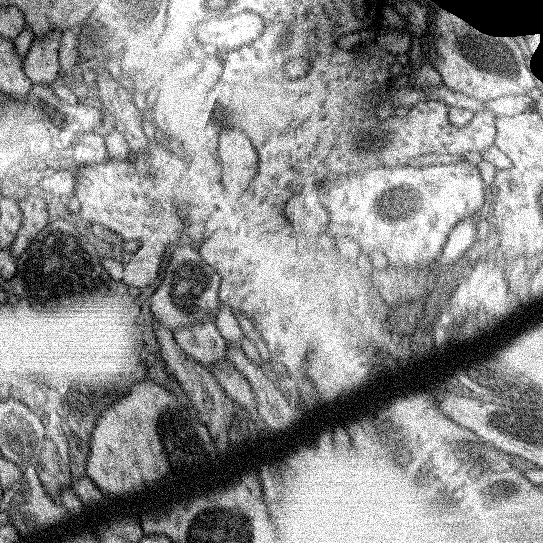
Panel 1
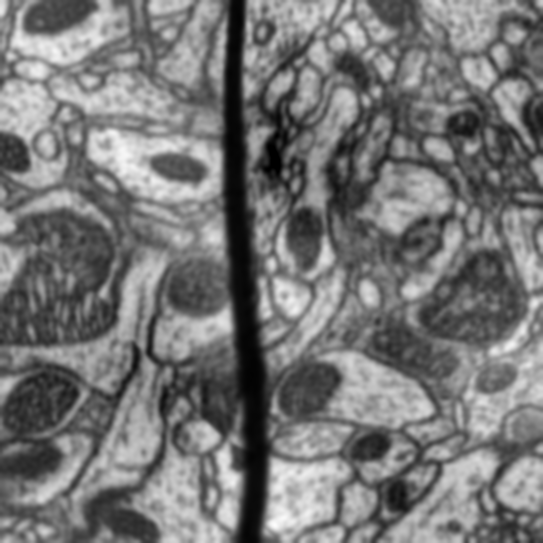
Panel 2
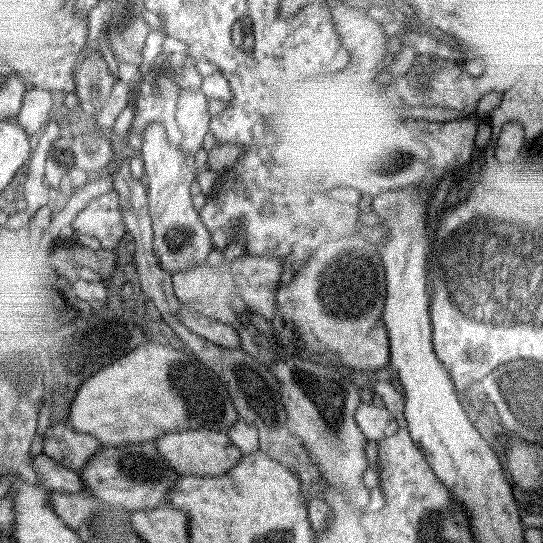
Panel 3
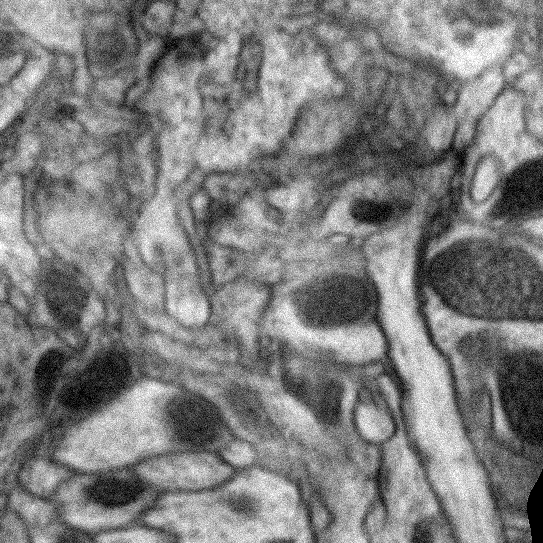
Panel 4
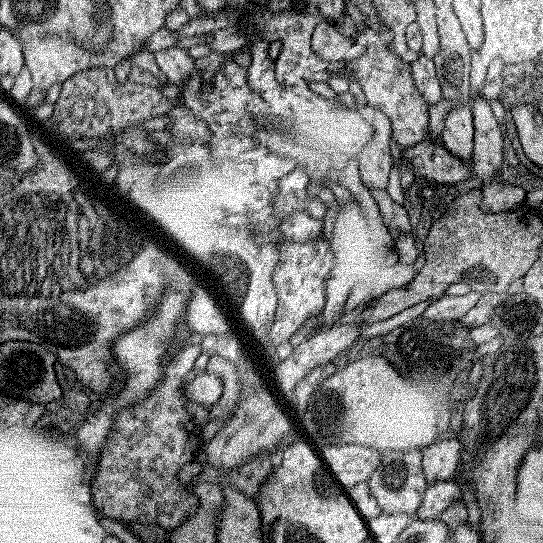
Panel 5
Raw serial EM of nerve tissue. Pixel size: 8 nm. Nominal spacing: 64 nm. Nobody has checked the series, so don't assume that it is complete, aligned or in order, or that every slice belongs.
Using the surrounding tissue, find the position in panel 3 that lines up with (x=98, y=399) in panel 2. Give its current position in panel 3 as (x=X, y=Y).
(x=471, y=387)

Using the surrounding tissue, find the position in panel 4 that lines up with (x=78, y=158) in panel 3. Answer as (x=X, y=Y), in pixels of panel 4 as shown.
(x=78, y=113)

